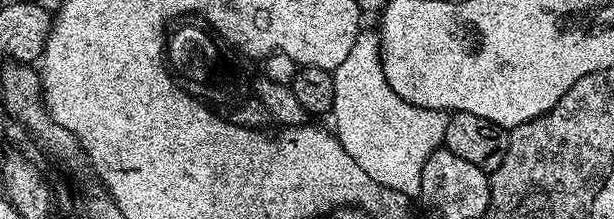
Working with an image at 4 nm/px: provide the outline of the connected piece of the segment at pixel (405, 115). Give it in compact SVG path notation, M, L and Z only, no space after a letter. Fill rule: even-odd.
M362 32L357 35L351 52L347 52L347 60L332 71L335 84L335 100L331 111L332 129L343 144L347 156L382 186L385 182L385 158L393 162L393 142L397 142L397 134L413 134L413 138L425 138L425 142L433 142L433 130L445 130L446 115L439 110L428 110L422 106L413 106L400 98L387 84L385 69L381 63L381 39L376 33ZM381 130L385 130L385 138L393 138L393 142L377 142L381 138Z

